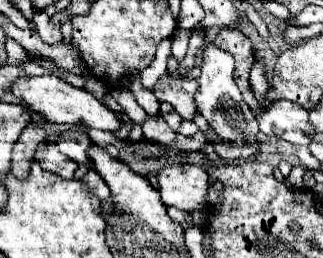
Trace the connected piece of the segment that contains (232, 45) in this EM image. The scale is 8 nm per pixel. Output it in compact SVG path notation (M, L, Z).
M223 27L217 37L215 37L217 47L221 47L223 51L231 53L235 57L235 83L241 89L243 101L251 107L253 113L259 111L259 103L249 87L249 71L255 63L255 53L253 53L253 45L251 39L237 27Z

